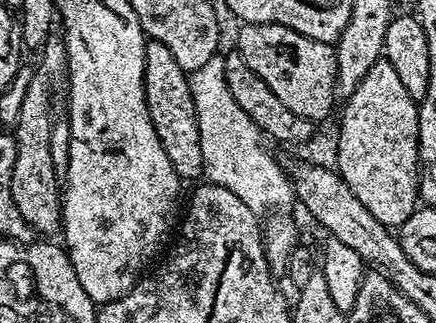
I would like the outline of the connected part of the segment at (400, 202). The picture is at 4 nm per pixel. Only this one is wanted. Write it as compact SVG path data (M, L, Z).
M380 60L373 64L373 68L369 68L369 72L365 72L365 76L357 84L357 88L347 99L343 110L343 119L339 122L339 147L335 150L335 162L337 172L345 180L345 184L349 184L349 188L353 192L353 196L357 196L357 200L361 200L361 204L365 204L365 208L369 208L369 212L373 212L373 216L377 216L377 220L381 220L381 224L385 224L388 228L398 228L401 224L405 224L405 220L409 220L409 216L417 209L417 199L419 198L419 108L416 102L409 96L409 92L405 92L405 87L401 85L401 80L397 77L397 72L393 68L393 64L389 64L386 60Z

